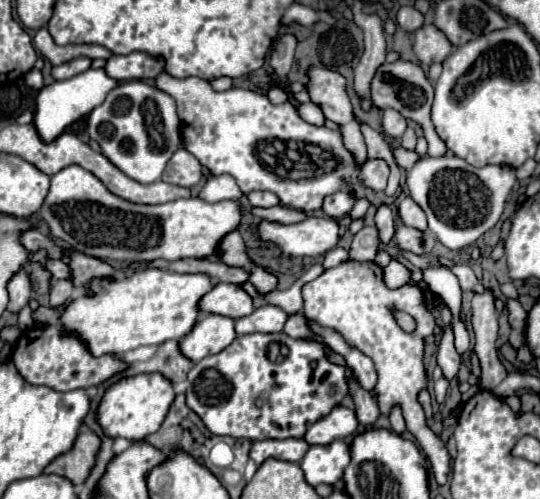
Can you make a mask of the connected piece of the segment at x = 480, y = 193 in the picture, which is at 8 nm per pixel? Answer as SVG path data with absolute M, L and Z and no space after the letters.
M447 154L441 158L423 156L407 172L409 196L427 214L429 230L443 246L451 250L471 246L477 238L481 238L501 220L507 196L515 180L515 170L509 166L475 168L455 154Z

